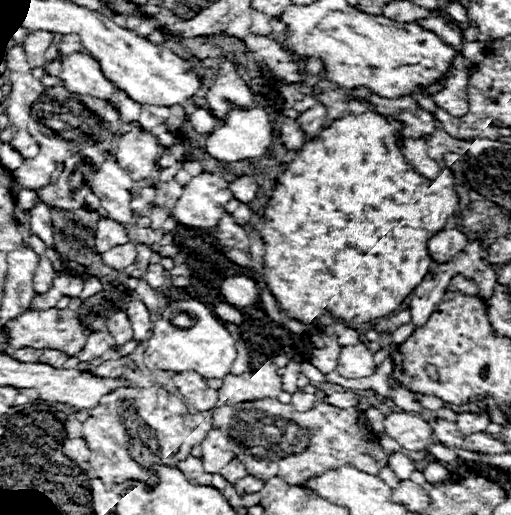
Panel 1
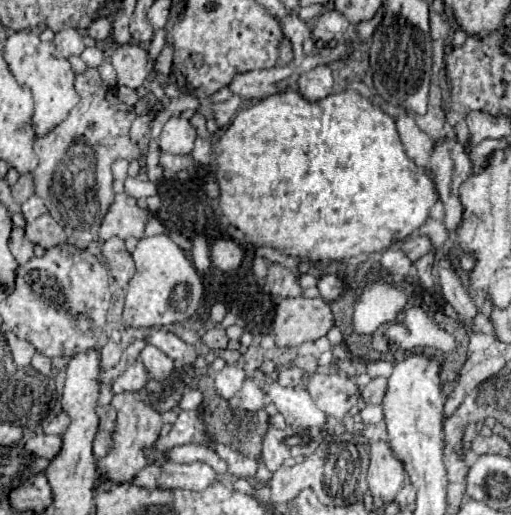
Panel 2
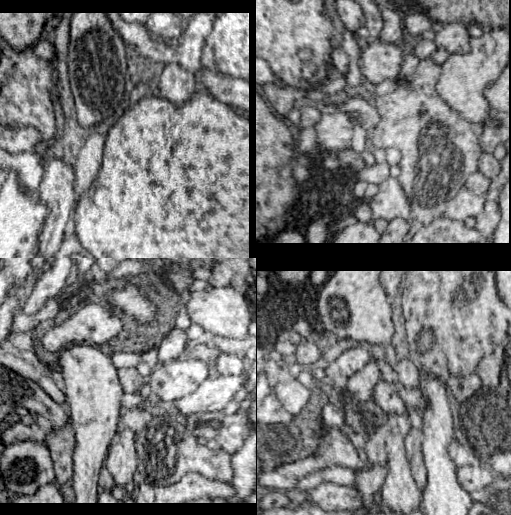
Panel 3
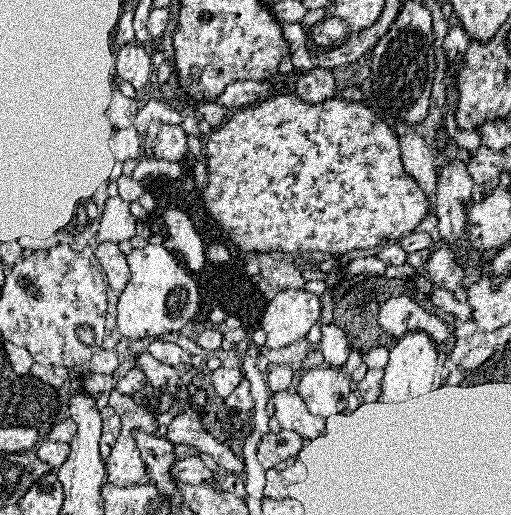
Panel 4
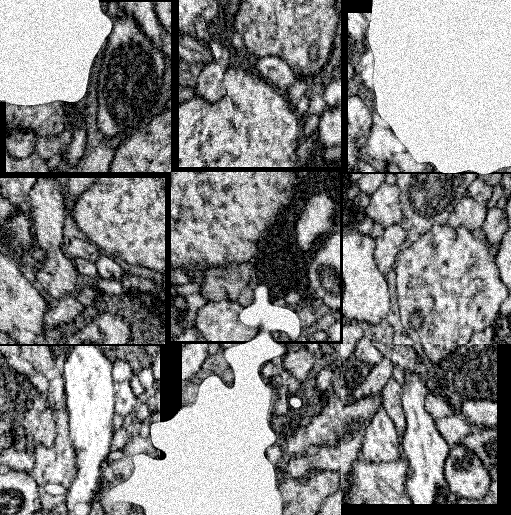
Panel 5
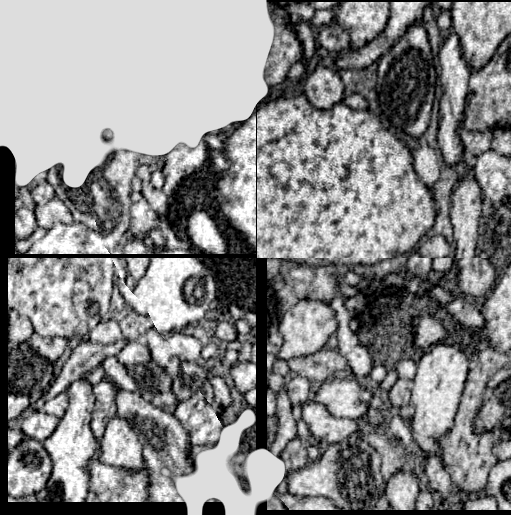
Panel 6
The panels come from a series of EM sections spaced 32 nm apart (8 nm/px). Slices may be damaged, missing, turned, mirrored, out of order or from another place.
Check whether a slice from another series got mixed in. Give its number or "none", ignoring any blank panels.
none

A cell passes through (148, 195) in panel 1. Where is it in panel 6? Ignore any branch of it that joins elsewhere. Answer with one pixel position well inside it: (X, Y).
(297, 388)

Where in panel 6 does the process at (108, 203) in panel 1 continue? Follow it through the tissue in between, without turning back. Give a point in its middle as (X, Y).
(324, 428)

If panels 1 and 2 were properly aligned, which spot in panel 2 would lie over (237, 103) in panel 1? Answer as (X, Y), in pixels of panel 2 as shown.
(407, 320)

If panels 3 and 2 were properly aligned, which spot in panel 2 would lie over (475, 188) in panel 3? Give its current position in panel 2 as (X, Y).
(35, 213)

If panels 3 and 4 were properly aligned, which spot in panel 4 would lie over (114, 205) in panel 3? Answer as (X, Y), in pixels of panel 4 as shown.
(383, 193)

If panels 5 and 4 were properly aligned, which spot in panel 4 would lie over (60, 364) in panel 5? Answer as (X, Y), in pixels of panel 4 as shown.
(442, 353)

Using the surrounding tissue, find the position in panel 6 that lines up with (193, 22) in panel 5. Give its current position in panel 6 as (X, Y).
(352, 31)

